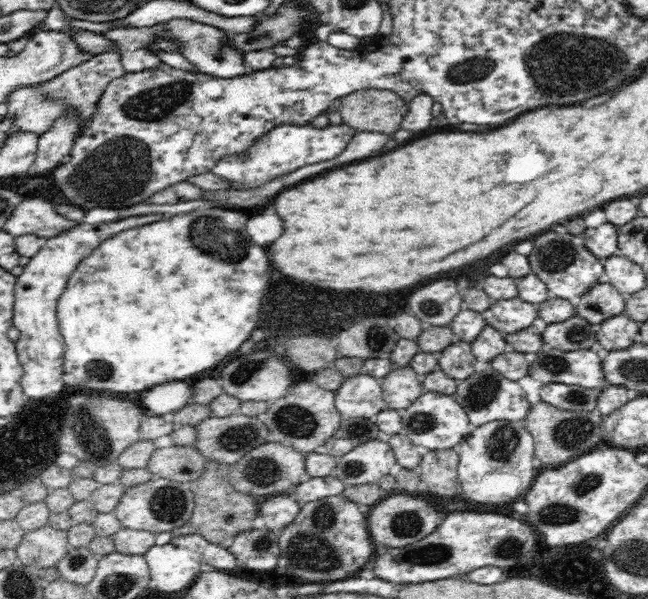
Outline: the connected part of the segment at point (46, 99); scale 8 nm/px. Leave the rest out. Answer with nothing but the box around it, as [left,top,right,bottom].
[7,52,128,135]

